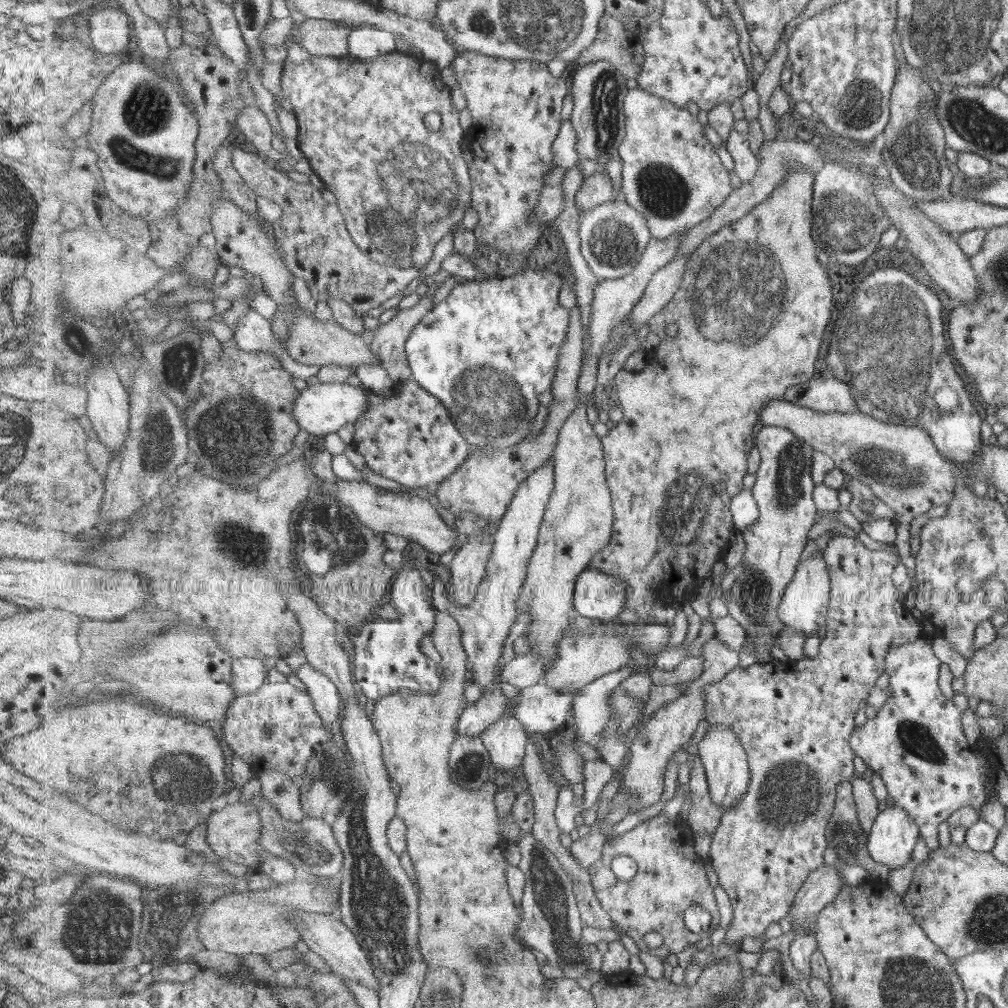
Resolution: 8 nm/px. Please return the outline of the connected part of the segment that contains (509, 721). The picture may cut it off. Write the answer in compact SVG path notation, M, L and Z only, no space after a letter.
M512 702L508 714L481 734L484 746L490 753L494 773L517 772L524 765L530 735L512 714Z

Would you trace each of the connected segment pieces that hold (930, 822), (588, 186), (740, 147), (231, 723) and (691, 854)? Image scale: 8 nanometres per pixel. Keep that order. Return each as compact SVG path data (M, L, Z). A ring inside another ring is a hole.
M918 639L910 643L902 644L901 646L896 646L894 649L890 649L887 653L886 670L886 673L889 676L889 685L887 686L888 690L890 690L889 699L887 700L887 703L877 711L876 717L872 720L868 720L861 726L856 726L852 740L850 741L850 744L854 748L855 755L863 759L866 765L871 767L873 771L877 771L879 776L881 776L881 780L883 780L886 786L886 794L891 797L892 804L903 807L903 809L907 811L907 815L918 824L919 837L923 839L927 848L930 850L933 850L938 846L936 840L937 826L951 816L955 810L959 810L959 808L963 808L963 806L971 806L973 810L977 811L981 810L985 798L989 796L989 785L987 785L987 782L991 781L993 785L994 770L999 768L997 757L991 752L991 744L983 737L980 737L979 740L975 742L975 746L973 746L973 750L971 750L971 744L969 744L967 738L963 736L961 724L957 722L957 708L955 708L955 704L953 704L949 698L945 698L945 696L941 694L941 690L937 688L937 670L939 670L939 664L940 662L933 654L928 640Z
M596 171L584 180L583 186L577 191L576 203L579 210L587 211L613 201L613 196L622 199L621 192L613 190L608 172Z
M731 129L729 140L726 141L726 150L734 161L733 171L742 183L749 183L759 170L760 160L751 150L748 134L741 134L739 130Z
M265 683L255 694L249 694L236 698L226 714L226 721L222 728L222 735L229 748L247 763L252 763L254 767L272 765L281 771L291 774L295 779L305 770L307 762L311 756L319 750L329 750L331 735L328 725L320 719L316 710L316 704L310 697L307 690L299 690L297 686L289 684Z
M679 815L672 819L655 816L635 826L631 831L617 837L610 837L604 850L631 850L633 862L637 862L637 874L629 882L613 882L611 868L607 860L599 860L592 868L593 887L597 899L613 922L623 928L641 951L657 955L662 959L670 953L683 952L691 944L709 938L721 920L721 912L717 906L717 898L713 894L713 886L709 884L703 859L699 858L693 843L694 832L689 823ZM701 905L711 910L713 924L709 932L691 932L685 924L685 911L689 907ZM647 932L659 932L663 936L663 944L659 948L649 948L643 940Z

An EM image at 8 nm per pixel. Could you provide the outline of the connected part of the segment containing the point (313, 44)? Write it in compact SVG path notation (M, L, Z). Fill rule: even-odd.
M304 18L302 24L291 31L283 47L298 42L311 56L341 57L349 55L349 33L352 26L348 22Z

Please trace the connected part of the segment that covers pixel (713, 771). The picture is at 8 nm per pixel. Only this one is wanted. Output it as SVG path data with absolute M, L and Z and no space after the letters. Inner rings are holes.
M727 725L711 726L698 743L698 751L710 786L711 797L721 809L733 809L739 799L747 793L752 779L750 768L750 755L743 747L737 734Z

